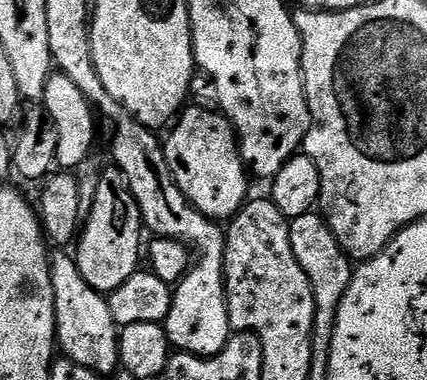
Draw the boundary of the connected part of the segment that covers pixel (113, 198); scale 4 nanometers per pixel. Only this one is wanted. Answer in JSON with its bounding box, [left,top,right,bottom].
[74,167,142,295]

